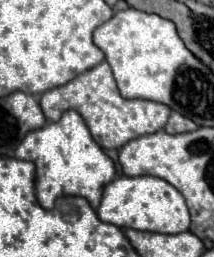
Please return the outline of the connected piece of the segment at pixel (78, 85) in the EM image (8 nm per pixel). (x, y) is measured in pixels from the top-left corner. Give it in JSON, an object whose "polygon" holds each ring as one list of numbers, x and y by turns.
{"polygon":[[102,62,96,68,76,76,74,80,70,80,64,86,52,88,48,92,44,92,40,96,40,106,42,112,48,120,56,122,60,120,60,116,66,110,76,110,84,120,86,126,92,132,92,138,102,146,102,148,122,148,126,142,144,136,144,134,154,134,158,130,164,128,168,116,170,116,170,108,160,104,160,102,152,102,152,100,126,100,120,96,110,64]]}

